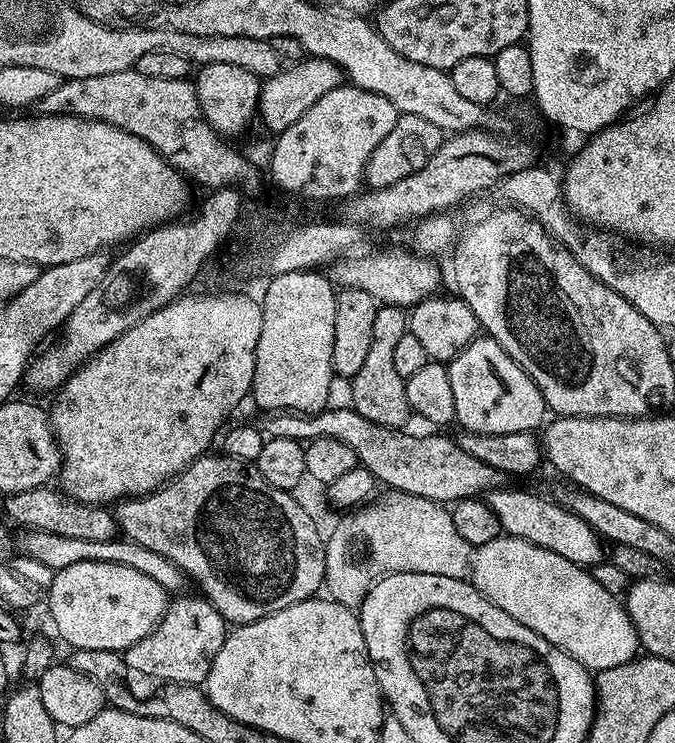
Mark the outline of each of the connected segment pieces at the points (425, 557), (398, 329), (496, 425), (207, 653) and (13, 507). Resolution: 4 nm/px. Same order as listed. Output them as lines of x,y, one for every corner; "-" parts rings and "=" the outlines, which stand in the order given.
409,497
406,503
392,508
390,510
386,508
366,508
359,509
358,513
354,516
346,517
332,532
328,534
325,541
325,557
324,557
324,586
327,595
339,602
340,605
346,605
347,608
353,610
359,609
361,602
364,600
366,593
372,585
383,575
388,575
392,572
404,572
404,573
418,573
418,574
442,574
446,578
458,578
459,580
468,580
472,574
472,545
466,542
466,538
461,538
458,535
458,530
454,530
454,522
452,521
452,513
447,507
439,500
428,500
424,497
=
388,302
377,307
374,314
374,338
370,341
370,351
362,370
351,377
352,381
352,408
360,416
365,416
365,421
383,424
387,428
403,429
410,417
408,399
406,398
406,377
394,370
394,349
398,342
408,331
408,318
405,309
=
480,334
469,341
447,370
454,390
455,423
462,424
463,429
482,434
514,434
532,432
545,423
546,405
538,386
491,336
=
181,595
171,603
171,610
164,613
160,624
149,636
124,649
122,653
124,661
134,666
134,670
169,684
200,686
207,681
210,666
218,650
222,650
226,621
211,600
202,596
200,598
188,595
=
52,486
31,488
25,492
13,492
7,497
4,512
16,524
25,524
24,528
37,532
49,532
50,535
64,536
70,539
97,540
106,542
117,535
118,525
115,515
107,512
107,507
85,504
71,495
63,496
55,492

